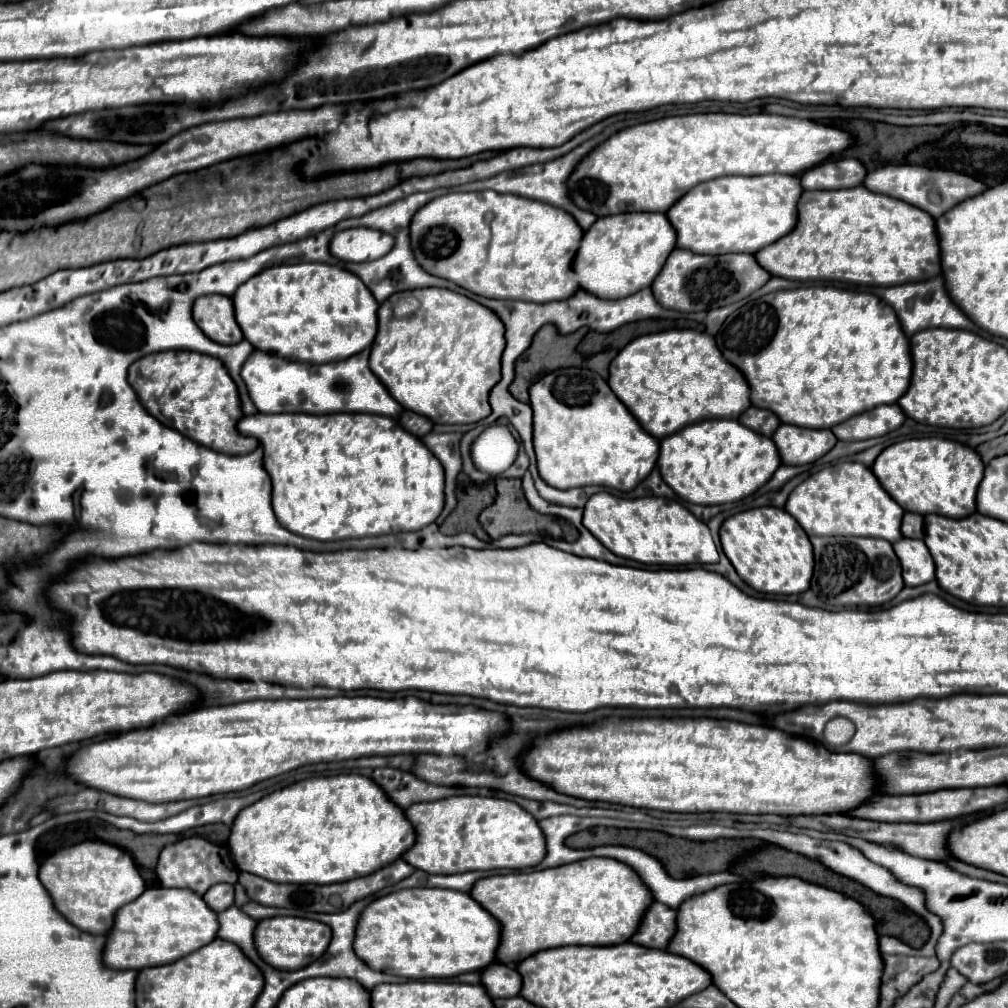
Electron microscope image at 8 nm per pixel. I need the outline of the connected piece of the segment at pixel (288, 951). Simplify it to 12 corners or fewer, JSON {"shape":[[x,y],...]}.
{"shape":[[292,916],[264,918],[254,946],[266,964],[298,970],[324,954],[330,928]]}

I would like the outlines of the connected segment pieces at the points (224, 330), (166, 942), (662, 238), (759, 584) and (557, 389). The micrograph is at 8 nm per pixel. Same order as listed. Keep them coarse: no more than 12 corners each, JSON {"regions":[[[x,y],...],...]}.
{"regions":[[[198,296],[192,318],[218,344],[244,338],[232,298]],[[146,888],[106,936],[106,966],[162,966],[216,938],[216,912]],[[660,212],[598,218],[572,262],[582,290],[648,288],[674,246]],[[782,508],[726,518],[720,544],[764,594],[802,594],[812,544]],[[606,380],[530,386],[540,478],[634,490],[658,460]]]}

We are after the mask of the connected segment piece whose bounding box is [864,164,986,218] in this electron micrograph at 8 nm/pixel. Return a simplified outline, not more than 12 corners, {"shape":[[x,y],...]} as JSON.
{"shape":[[884,166],[870,192],[898,198],[932,218],[986,186],[966,174]]}

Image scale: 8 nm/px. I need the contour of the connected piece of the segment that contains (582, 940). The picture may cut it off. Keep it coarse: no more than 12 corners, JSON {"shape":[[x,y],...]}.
{"shape":[[610,858],[488,876],[500,964],[628,942],[652,894]]}

